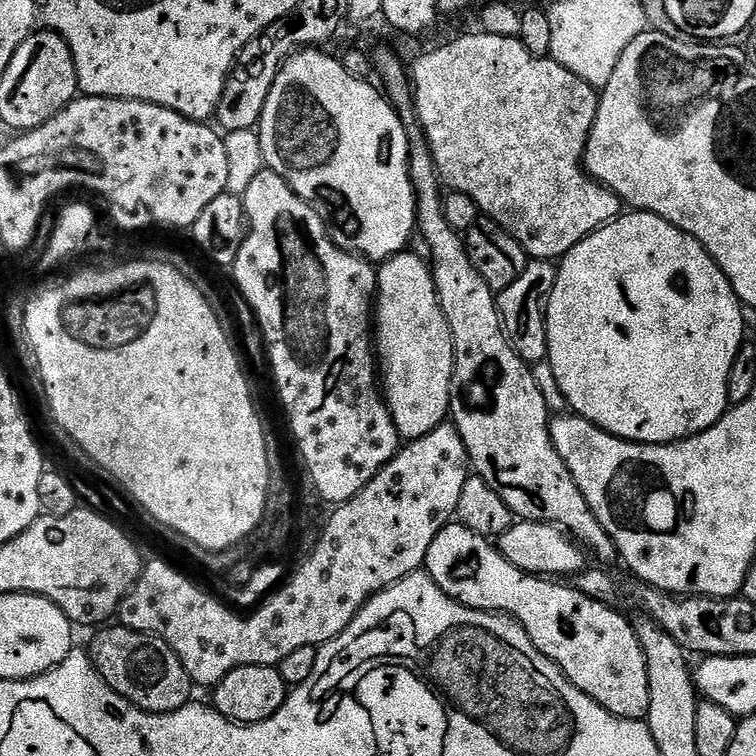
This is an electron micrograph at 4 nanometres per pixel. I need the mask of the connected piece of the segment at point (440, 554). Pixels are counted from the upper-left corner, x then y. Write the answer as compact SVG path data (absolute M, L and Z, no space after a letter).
M453 522L447 524L430 542L426 561L427 575L441 593L465 604L467 608L477 608L483 612L507 614L517 620L530 634L530 642L546 658L553 660L562 671L564 677L582 694L586 694L594 702L601 704L610 714L627 720L644 720L650 706L650 686L646 682L646 658L642 654L642 646L638 646L638 638L632 629L632 620L610 604L594 602L586 594L582 594L575 586L568 588L552 578L531 576L529 572L518 570L499 552L497 545L487 536L479 536L465 524Z

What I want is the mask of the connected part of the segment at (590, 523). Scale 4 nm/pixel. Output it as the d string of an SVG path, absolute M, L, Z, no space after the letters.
M380 48L374 52L374 72L378 80L380 76L379 83L382 85L382 91L388 97L392 109L398 114L406 130L408 169L416 191L416 227L430 246L429 259L434 286L438 290L438 302L442 306L442 314L446 314L446 322L450 326L450 334L454 342L450 420L455 424L458 434L462 434L471 471L482 477L490 486L490 490L498 490L498 498L502 498L502 502L510 506L513 517L537 520L543 524L555 524L557 528L564 529L573 540L583 545L591 555L593 552L600 560L615 561L618 553L610 534L606 534L602 522L594 518L586 498L582 498L582 490L578 490L578 482L574 482L566 462L562 462L554 446L550 413L546 400L535 382L533 369L524 363L523 358L517 354L508 340L508 335L504 333L497 293L492 292L490 286L486 286L486 282L482 279L482 274L474 270L474 262L470 262L470 254L464 245L463 235L456 232L454 226L450 226L450 222L446 222L442 181L436 173L432 150L416 113L416 97L409 65L403 64L390 49Z

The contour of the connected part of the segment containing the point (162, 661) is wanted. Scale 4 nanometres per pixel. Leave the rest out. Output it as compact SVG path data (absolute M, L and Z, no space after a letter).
M105 627L92 640L90 655L100 676L122 698L143 712L173 712L193 699L194 685L178 654L162 638L150 632Z

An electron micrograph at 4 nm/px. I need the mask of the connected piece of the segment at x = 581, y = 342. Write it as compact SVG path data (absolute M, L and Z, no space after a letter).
M628 210L623 214L611 220L609 224L603 224L596 232L591 232L586 238L582 238L582 242L578 242L578 246L574 246L559 261L556 269L556 281L554 282L554 290L550 294L546 305L546 315L548 318L548 359L547 362L554 372L555 381L565 396L567 407L571 409L575 415L584 416L594 426L598 426L603 432L609 432L612 436L617 436L623 440L633 440L636 444L673 444L679 440L685 440L691 436L698 435L699 432L705 432L707 428L713 428L715 424L724 417L730 405L728 403L728 395L726 394L726 382L730 382L730 366L734 366L734 358L738 354L740 347L746 343L746 333L742 326L742 305L738 297L734 294L734 290L730 286L730 282L726 278L726 274L714 262L714 258L710 258L710 254L705 248L694 239L690 234L686 234L678 226L674 226L670 222L666 222L662 218L658 218L652 212L641 212L639 210Z

